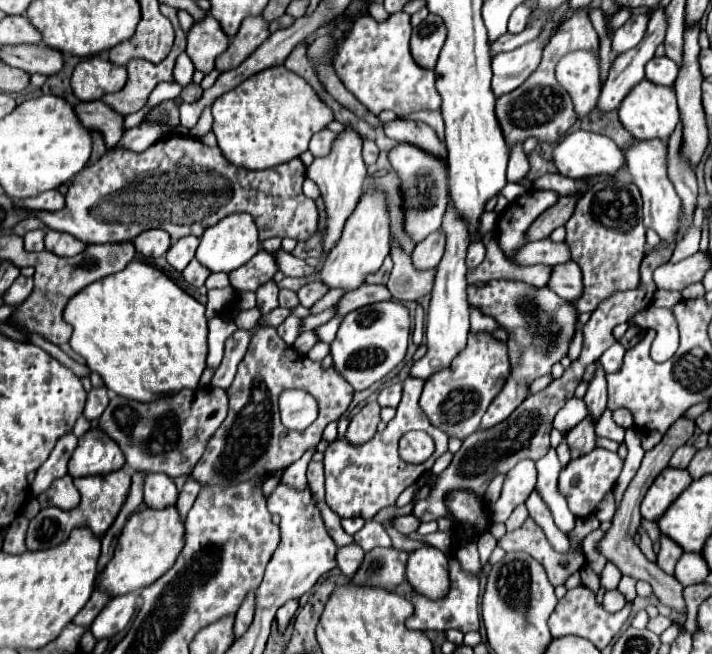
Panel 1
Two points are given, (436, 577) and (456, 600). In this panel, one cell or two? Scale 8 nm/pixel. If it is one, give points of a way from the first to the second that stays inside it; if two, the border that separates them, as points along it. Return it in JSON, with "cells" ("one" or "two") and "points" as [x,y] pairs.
{"cells":"two","points":[[412,592],[433,601],[441,600],[444,596],[447,596],[450,593],[450,556]]}

